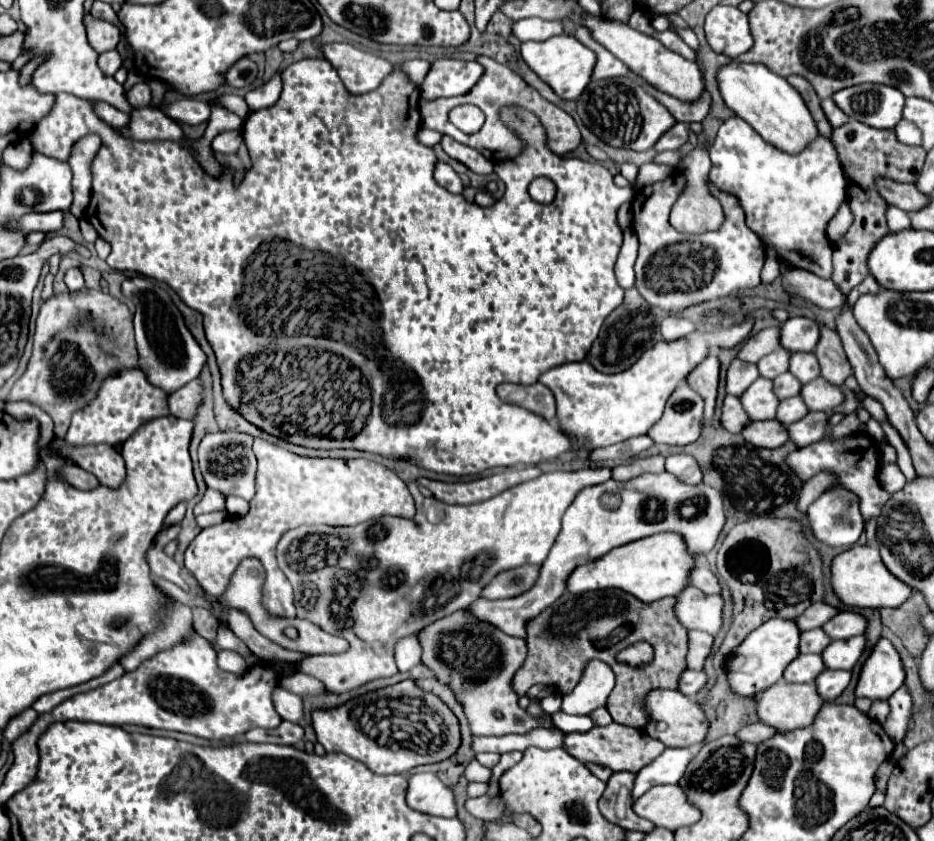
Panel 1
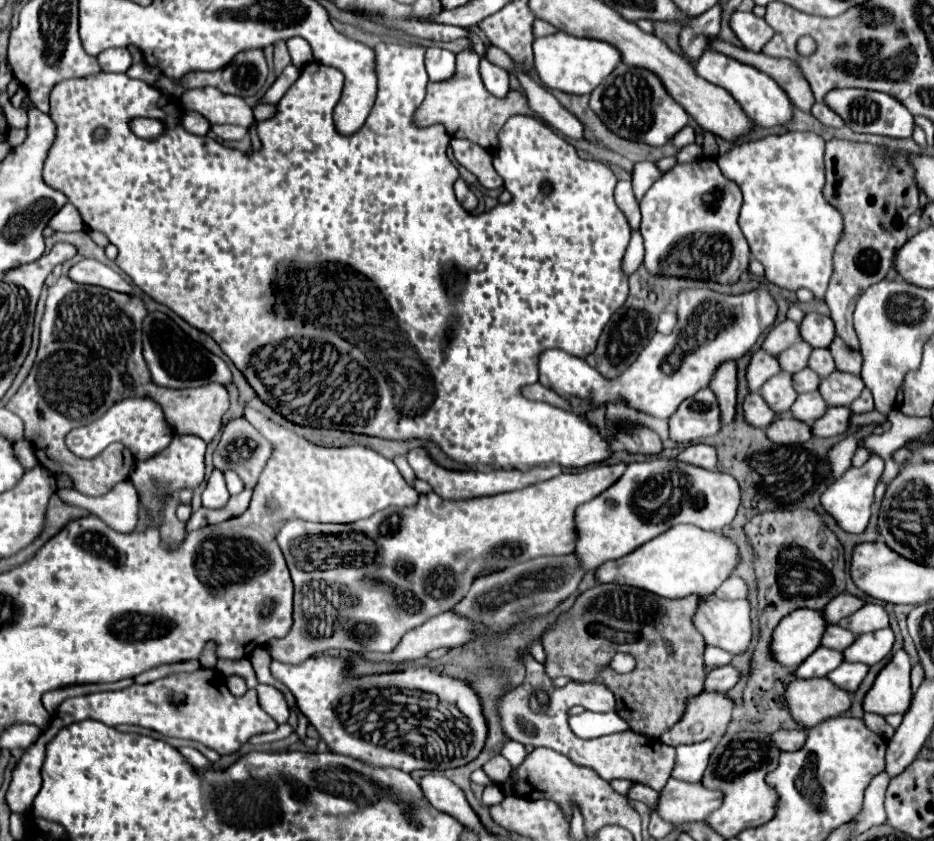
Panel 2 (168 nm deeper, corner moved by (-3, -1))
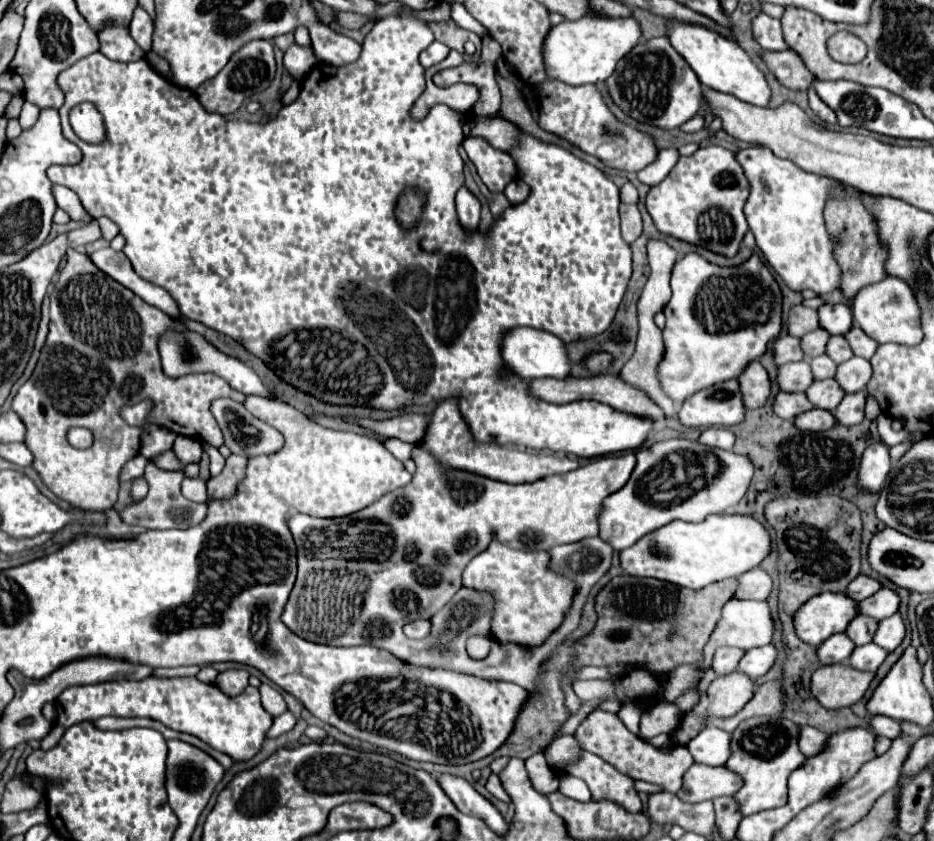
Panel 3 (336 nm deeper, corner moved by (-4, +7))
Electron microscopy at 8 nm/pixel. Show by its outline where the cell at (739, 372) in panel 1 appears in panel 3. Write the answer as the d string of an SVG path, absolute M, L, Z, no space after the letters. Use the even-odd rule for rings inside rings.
M779 336L775 340L775 362L777 362L777 366L793 362L793 360L805 360L805 354L801 352L799 338L795 338L795 336Z

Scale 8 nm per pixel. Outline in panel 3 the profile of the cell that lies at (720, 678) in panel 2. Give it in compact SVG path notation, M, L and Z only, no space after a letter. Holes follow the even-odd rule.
M773 644L761 646L761 648L751 648L741 658L739 670L745 672L747 676L751 676L753 680L757 680L759 676L763 676L763 674L767 674L771 670L775 660L777 660L777 648Z

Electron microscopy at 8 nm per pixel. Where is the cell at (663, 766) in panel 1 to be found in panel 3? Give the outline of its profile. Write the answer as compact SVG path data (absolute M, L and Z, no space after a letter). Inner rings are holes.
M707 726L687 744L687 748L695 762L707 766L725 766L731 752L731 734L721 728Z

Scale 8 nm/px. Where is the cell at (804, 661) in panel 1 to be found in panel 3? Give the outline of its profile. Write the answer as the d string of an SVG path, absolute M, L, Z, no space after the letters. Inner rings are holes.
M833 634L817 648L817 656L821 664L837 664L837 662L845 662L851 656L853 648L855 644L853 640L849 640L847 634Z

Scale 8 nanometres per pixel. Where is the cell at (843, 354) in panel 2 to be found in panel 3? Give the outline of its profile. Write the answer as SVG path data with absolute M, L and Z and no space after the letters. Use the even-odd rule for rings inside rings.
M853 326L853 328L845 334L845 338L849 340L855 356L861 356L861 358L867 358L867 360L875 354L875 350L877 350L877 346L879 346L873 338L865 336L865 332L861 332L861 328L857 328L857 326Z

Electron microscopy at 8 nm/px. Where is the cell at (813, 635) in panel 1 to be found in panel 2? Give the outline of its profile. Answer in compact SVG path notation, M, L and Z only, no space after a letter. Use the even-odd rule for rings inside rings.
M828 626L824 630L824 636L822 636L822 642L820 646L824 648L832 648L832 650L846 650L852 642L854 642L854 634L850 630L844 630L840 626Z

